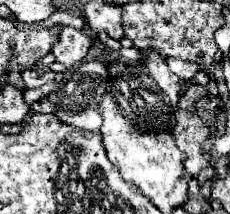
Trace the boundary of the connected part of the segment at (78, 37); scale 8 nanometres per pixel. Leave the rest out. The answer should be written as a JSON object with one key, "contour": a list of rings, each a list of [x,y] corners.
{"contour":[[[64,27],[62,33],[60,33],[60,41],[52,49],[52,53],[54,53],[58,63],[72,67],[86,57],[90,45],[92,45],[92,41],[86,33],[72,29],[72,27]]]}

